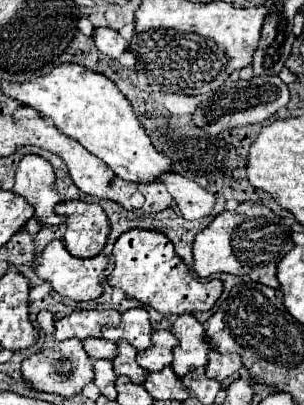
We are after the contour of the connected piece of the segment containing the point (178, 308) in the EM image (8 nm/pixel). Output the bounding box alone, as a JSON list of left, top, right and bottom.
[107,230,221,314]

